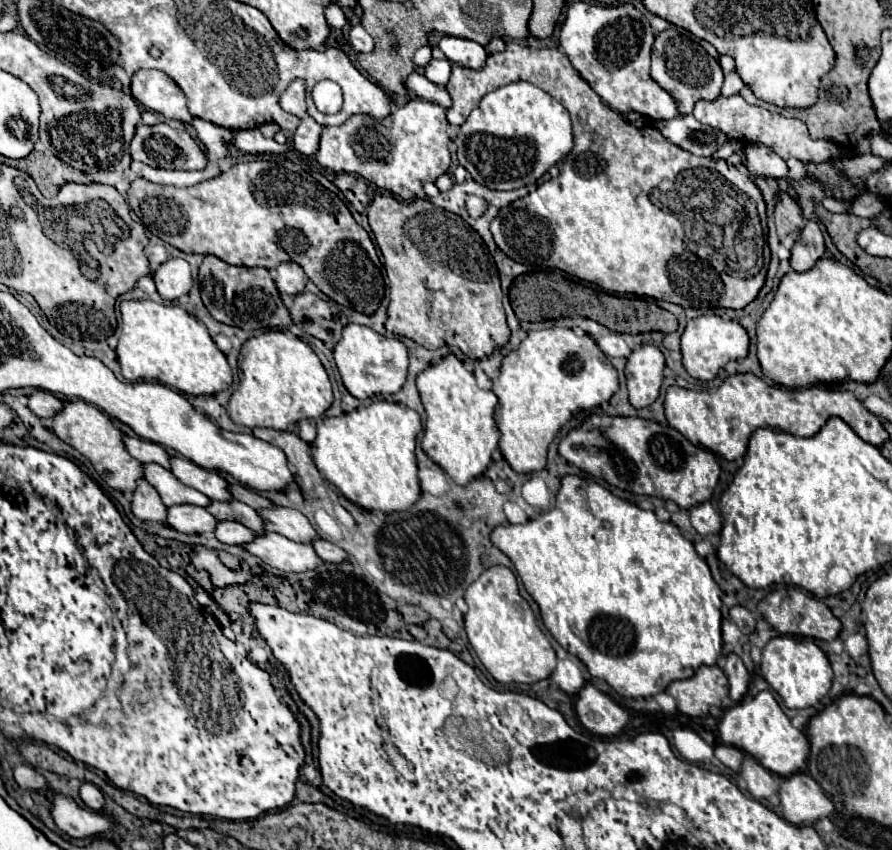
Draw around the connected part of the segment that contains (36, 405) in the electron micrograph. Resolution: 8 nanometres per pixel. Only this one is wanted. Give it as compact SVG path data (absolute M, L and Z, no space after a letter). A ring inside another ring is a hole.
M35 392L33 396L29 396L29 408L41 418L53 418L65 408L65 400L49 392Z

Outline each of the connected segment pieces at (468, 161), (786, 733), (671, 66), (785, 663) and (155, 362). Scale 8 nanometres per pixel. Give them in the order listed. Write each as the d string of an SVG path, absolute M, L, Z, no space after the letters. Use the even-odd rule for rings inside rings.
M515 82L501 86L479 102L471 112L467 122L461 126L459 136L455 138L459 164L483 186L491 190L515 190L521 186L535 184L553 164L561 162L573 150L573 128L569 112L561 102L549 96L545 90L531 86L529 82Z
M767 690L759 692L751 702L735 704L733 708L729 708L719 722L719 736L723 744L751 754L753 758L757 758L757 762L761 762L761 766L783 778L801 772L809 754L809 740L801 730L793 728L787 714L779 708L777 700Z
M669 28L657 34L651 52L651 78L673 96L679 116L691 114L697 100L713 102L719 96L723 84L719 62L709 56L709 52L683 28Z
M777 636L767 642L763 648L763 678L771 684L771 688L783 698L787 708L807 708L815 706L831 688L833 670L825 656L825 652L805 636Z
M121 300L119 304L123 330L117 345L117 358L121 364L121 374L129 380L155 380L163 386L179 390L183 394L217 394L233 384L233 372L227 364L225 354L211 340L207 326L185 312L181 306L163 306L151 300Z

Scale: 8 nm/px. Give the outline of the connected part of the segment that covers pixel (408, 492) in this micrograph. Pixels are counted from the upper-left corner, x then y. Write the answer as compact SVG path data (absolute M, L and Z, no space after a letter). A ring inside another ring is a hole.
M379 400L337 418L323 418L317 424L311 456L321 476L339 488L353 504L381 512L407 510L421 496L415 458L415 440L419 432L421 420L415 410Z

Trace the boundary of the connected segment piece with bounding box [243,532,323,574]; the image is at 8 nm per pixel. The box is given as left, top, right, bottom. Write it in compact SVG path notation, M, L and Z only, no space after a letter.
M267 532L265 536L257 536L251 544L243 546L251 554L255 554L259 560L263 560L269 566L275 566L285 572L309 572L323 564L323 560L317 556L313 546L305 546L299 542L293 542L281 534Z

